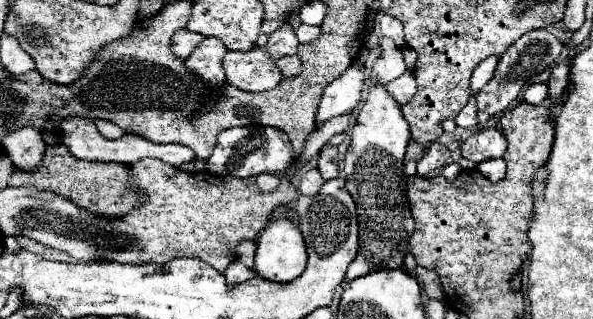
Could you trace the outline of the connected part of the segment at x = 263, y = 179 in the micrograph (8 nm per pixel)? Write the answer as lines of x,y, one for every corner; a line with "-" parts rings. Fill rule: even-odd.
260,175
260,177
256,179
256,183
258,183
258,189
260,189
260,191
272,193
272,191
276,191
276,187
280,185
280,177
278,177
278,175

